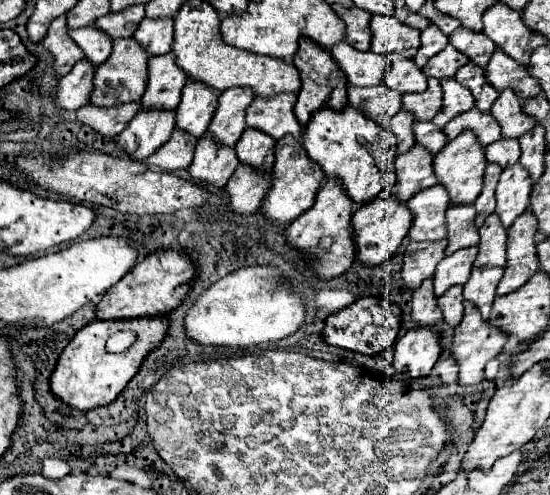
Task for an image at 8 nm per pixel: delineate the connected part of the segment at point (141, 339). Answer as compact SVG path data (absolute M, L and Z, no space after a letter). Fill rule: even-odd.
M167 316L131 320L93 320L91 324L81 328L75 334L75 338L67 344L67 348L61 352L55 372L51 374L53 394L81 412L113 402L119 396L119 392L127 386L127 382L135 376L139 364L143 364L147 354L155 350L155 344L159 344L159 340L167 336L167 328L169 328ZM117 330L137 330L137 340L125 352L109 354L105 350L105 342Z

